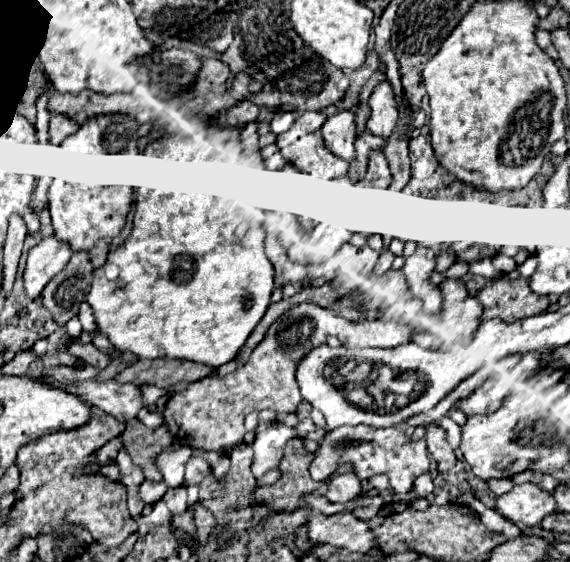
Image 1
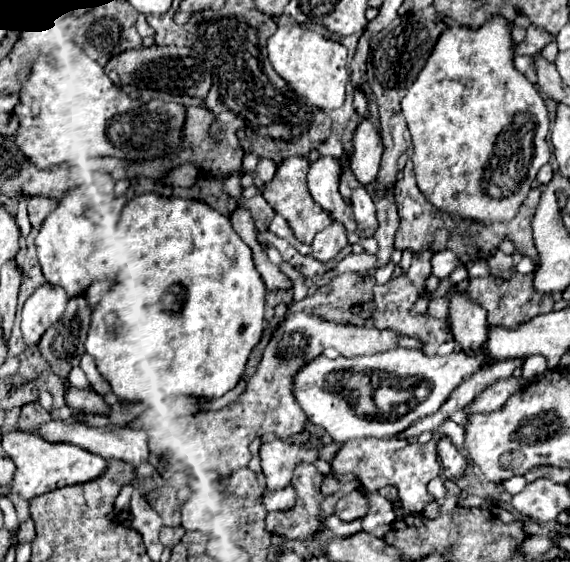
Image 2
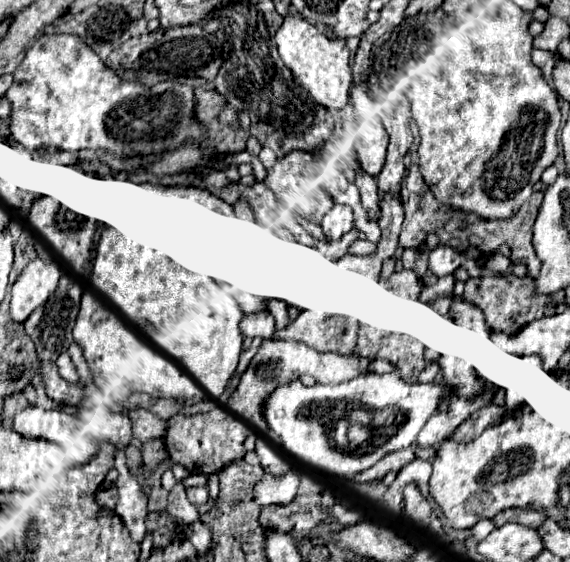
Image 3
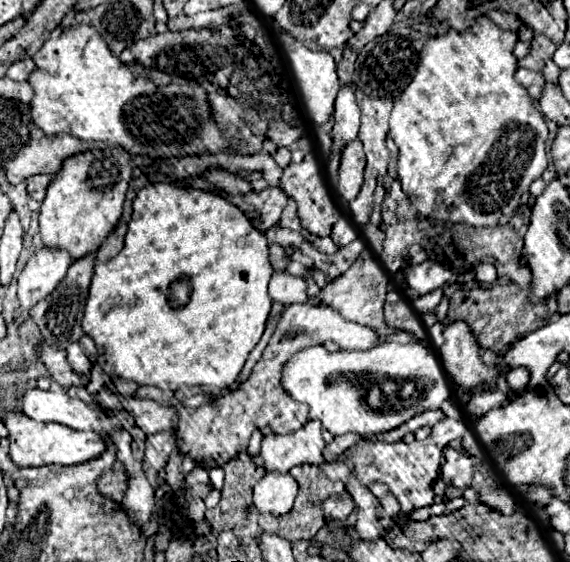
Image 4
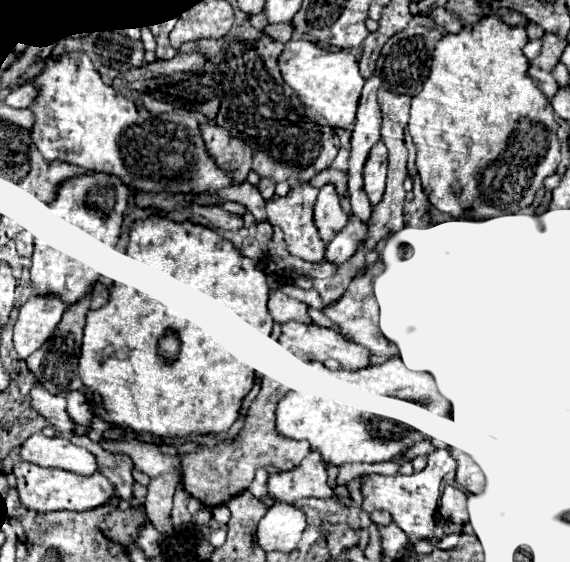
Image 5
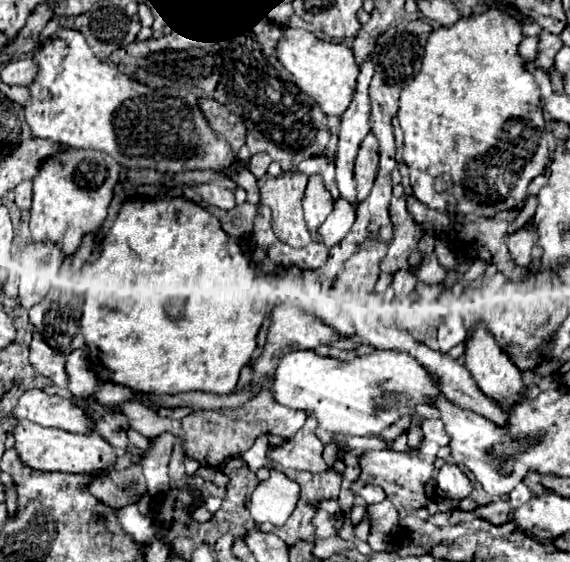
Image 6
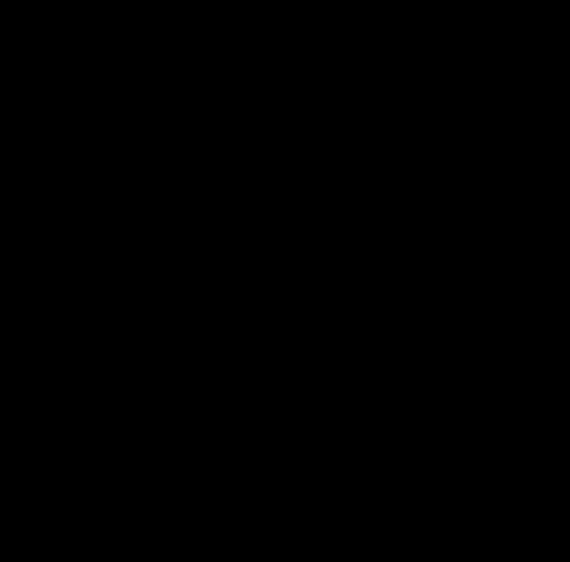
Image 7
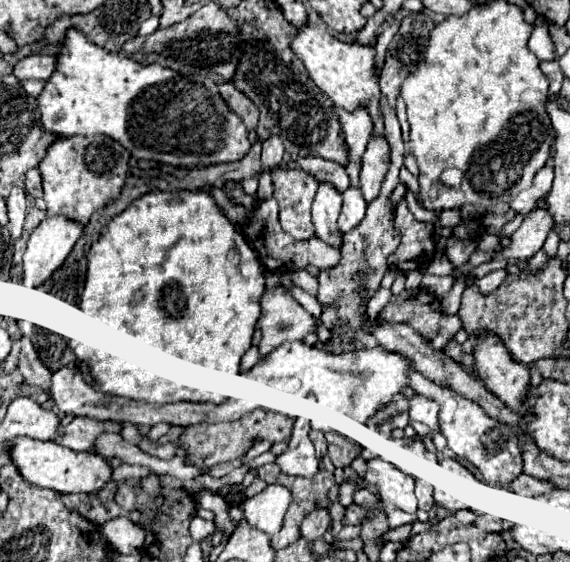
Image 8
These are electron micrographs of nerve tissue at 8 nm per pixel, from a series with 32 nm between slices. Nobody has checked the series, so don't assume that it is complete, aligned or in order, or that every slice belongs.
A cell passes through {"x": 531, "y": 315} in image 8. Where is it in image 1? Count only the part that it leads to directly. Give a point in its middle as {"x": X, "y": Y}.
{"x": 504, "y": 300}

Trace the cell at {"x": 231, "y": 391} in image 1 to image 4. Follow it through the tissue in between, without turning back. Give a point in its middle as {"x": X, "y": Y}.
{"x": 214, "y": 434}

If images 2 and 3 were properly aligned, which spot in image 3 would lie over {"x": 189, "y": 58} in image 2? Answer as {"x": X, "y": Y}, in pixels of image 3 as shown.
{"x": 197, "y": 40}

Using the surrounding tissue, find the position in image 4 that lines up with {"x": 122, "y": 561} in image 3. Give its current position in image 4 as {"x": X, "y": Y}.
{"x": 128, "y": 551}

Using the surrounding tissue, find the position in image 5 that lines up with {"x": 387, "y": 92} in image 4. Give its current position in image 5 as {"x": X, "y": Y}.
{"x": 406, "y": 90}

